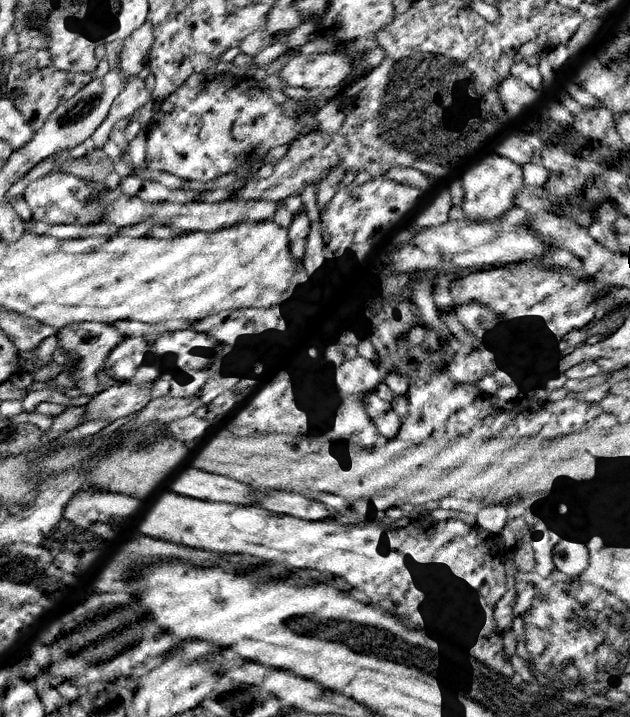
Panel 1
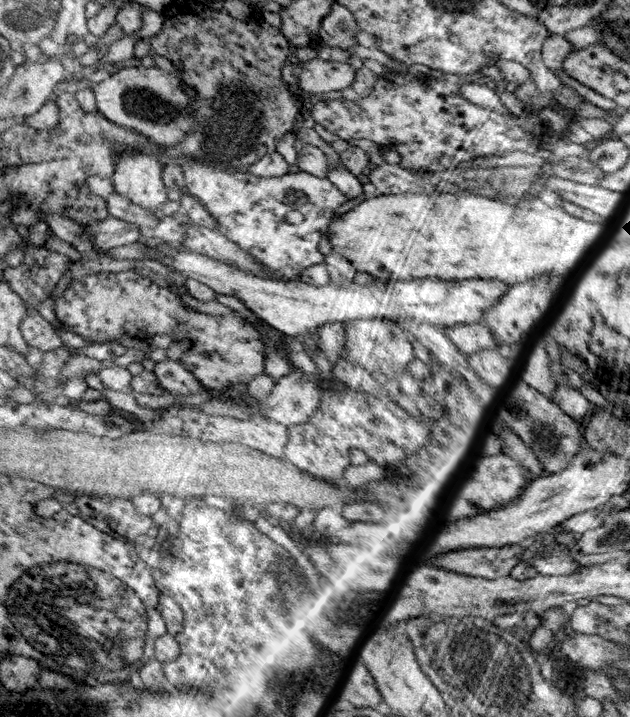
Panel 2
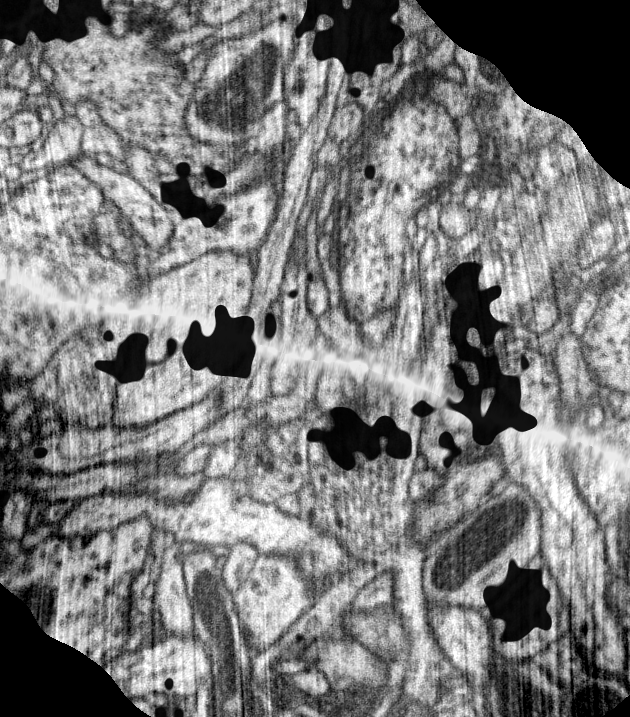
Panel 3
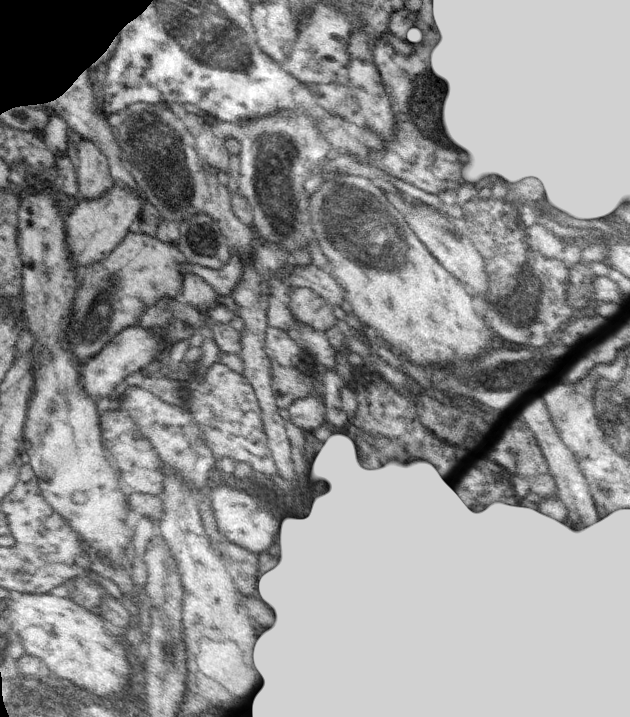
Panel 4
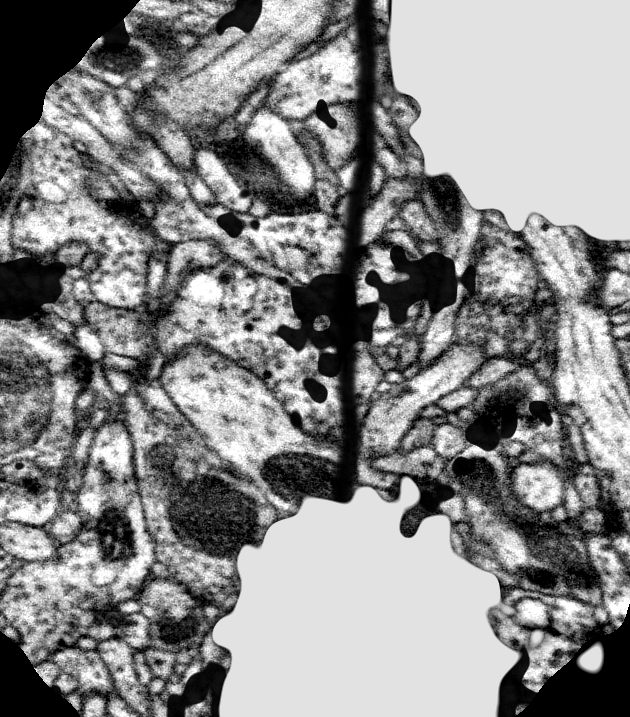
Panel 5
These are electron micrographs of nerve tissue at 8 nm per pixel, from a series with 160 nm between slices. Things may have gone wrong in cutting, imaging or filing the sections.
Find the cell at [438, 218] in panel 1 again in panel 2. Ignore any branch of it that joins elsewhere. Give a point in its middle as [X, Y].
[211, 243]

